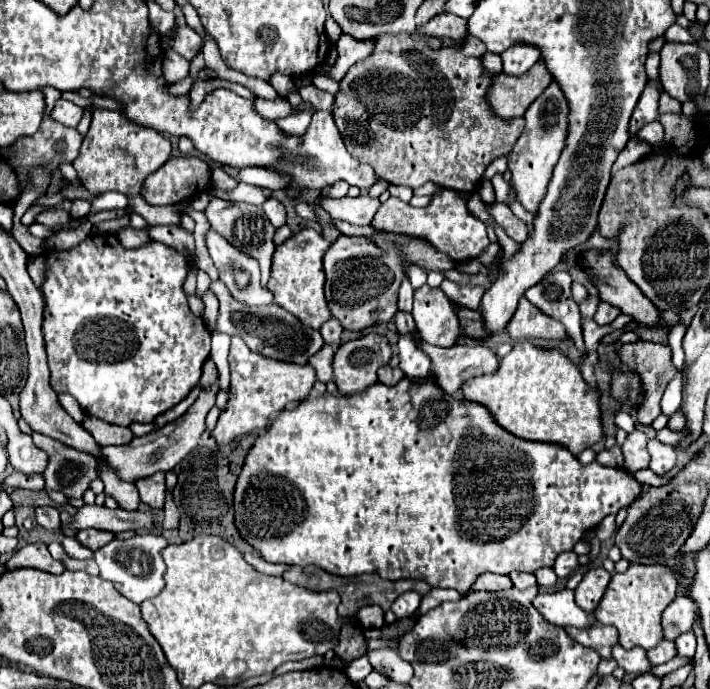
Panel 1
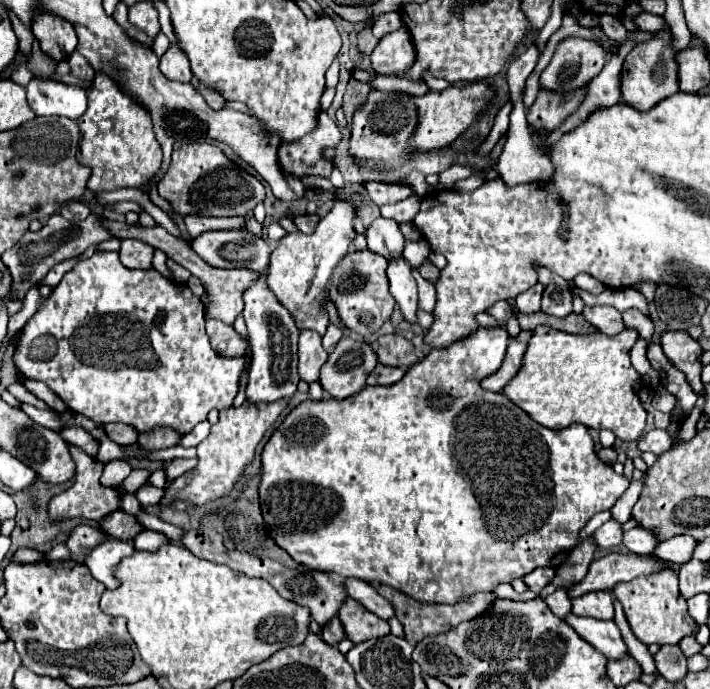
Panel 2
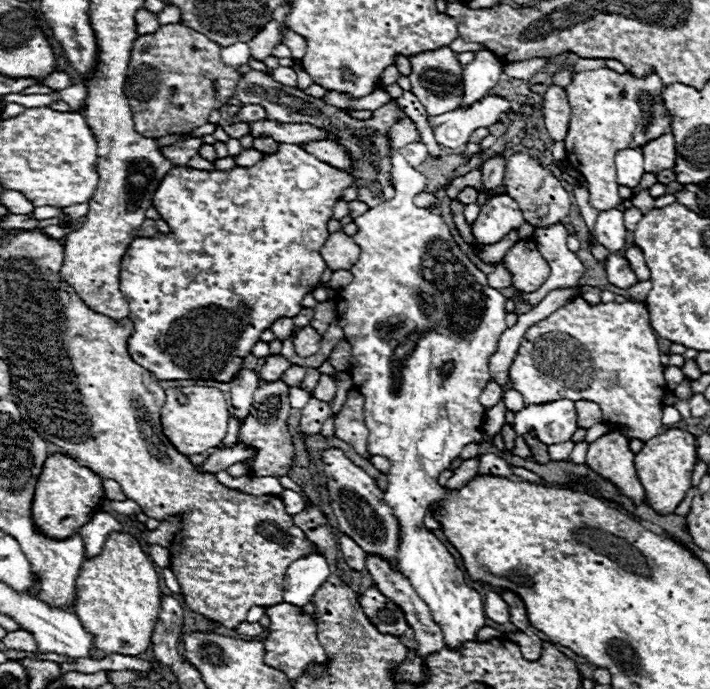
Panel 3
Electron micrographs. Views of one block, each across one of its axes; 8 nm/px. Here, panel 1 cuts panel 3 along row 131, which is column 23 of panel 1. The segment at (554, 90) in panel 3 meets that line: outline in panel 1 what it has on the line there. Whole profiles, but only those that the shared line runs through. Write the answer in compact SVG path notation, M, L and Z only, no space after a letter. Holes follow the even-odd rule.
M38 542L38 544L26 544L24 548L16 550L12 554L12 558L6 562L8 570L16 570L16 568L38 568L44 572L52 572L52 574L62 574L64 566L54 560L48 552L48 546Z

